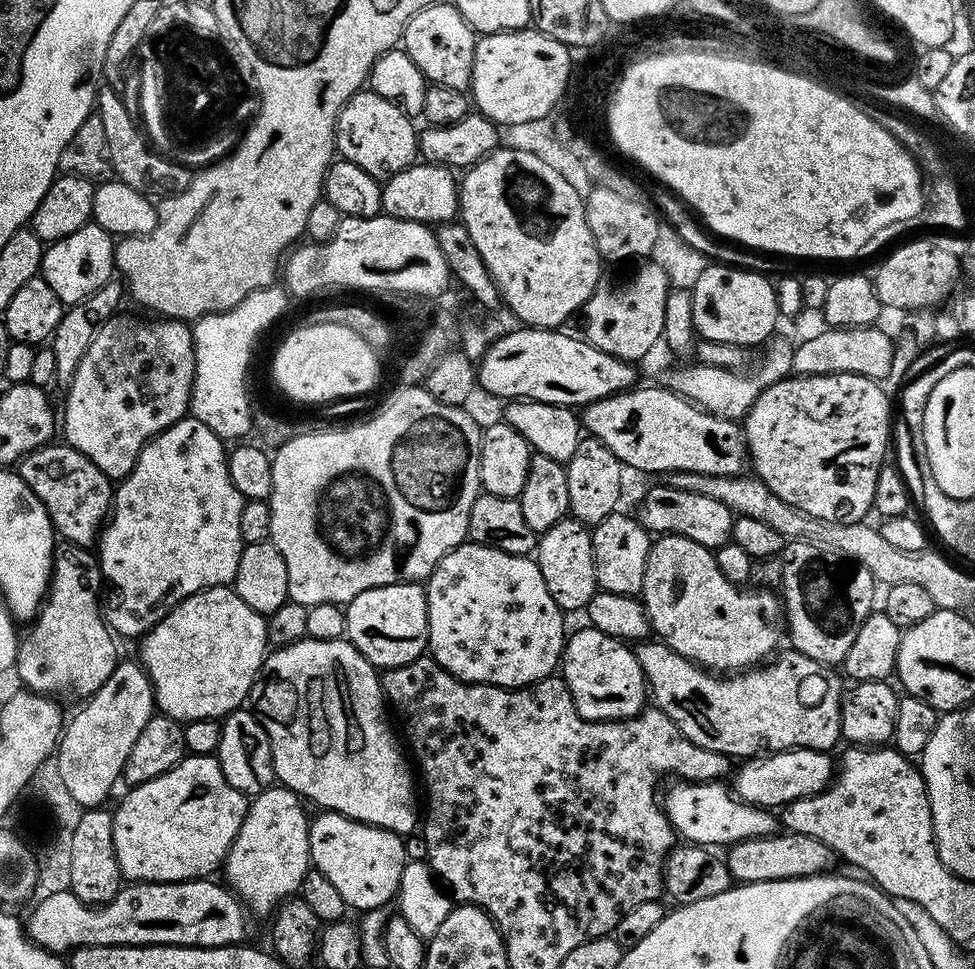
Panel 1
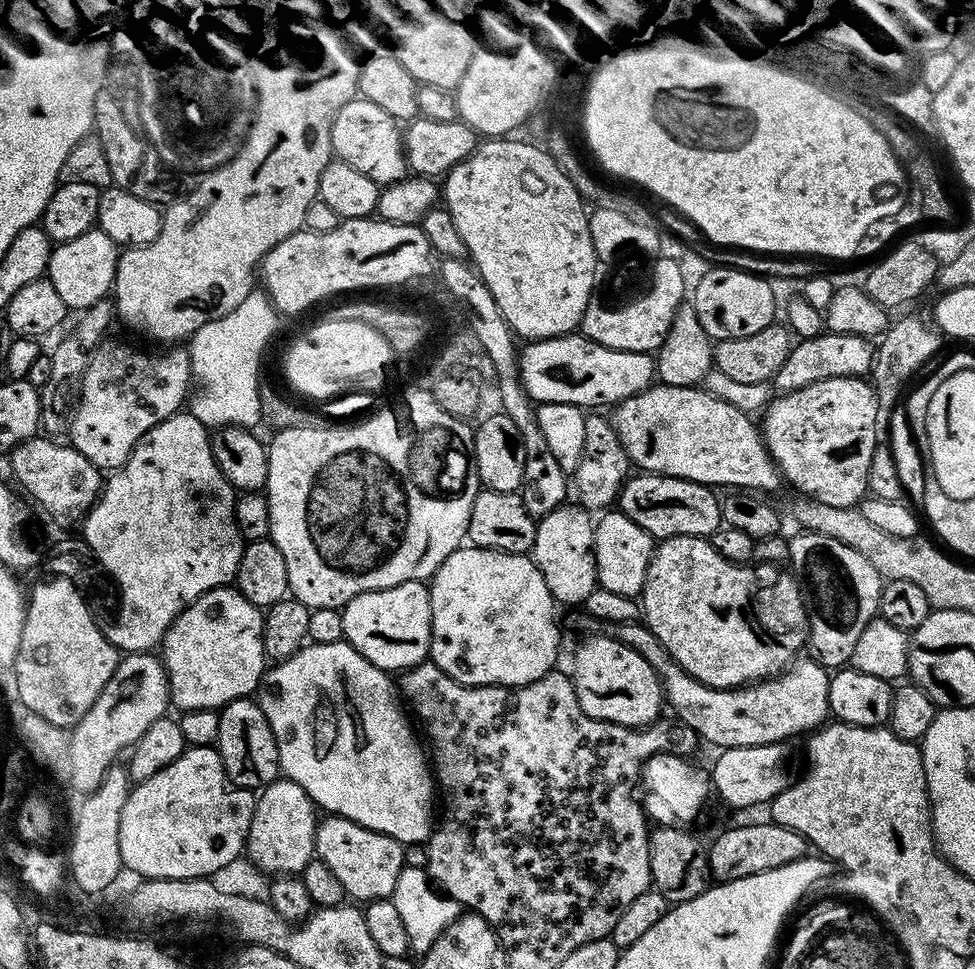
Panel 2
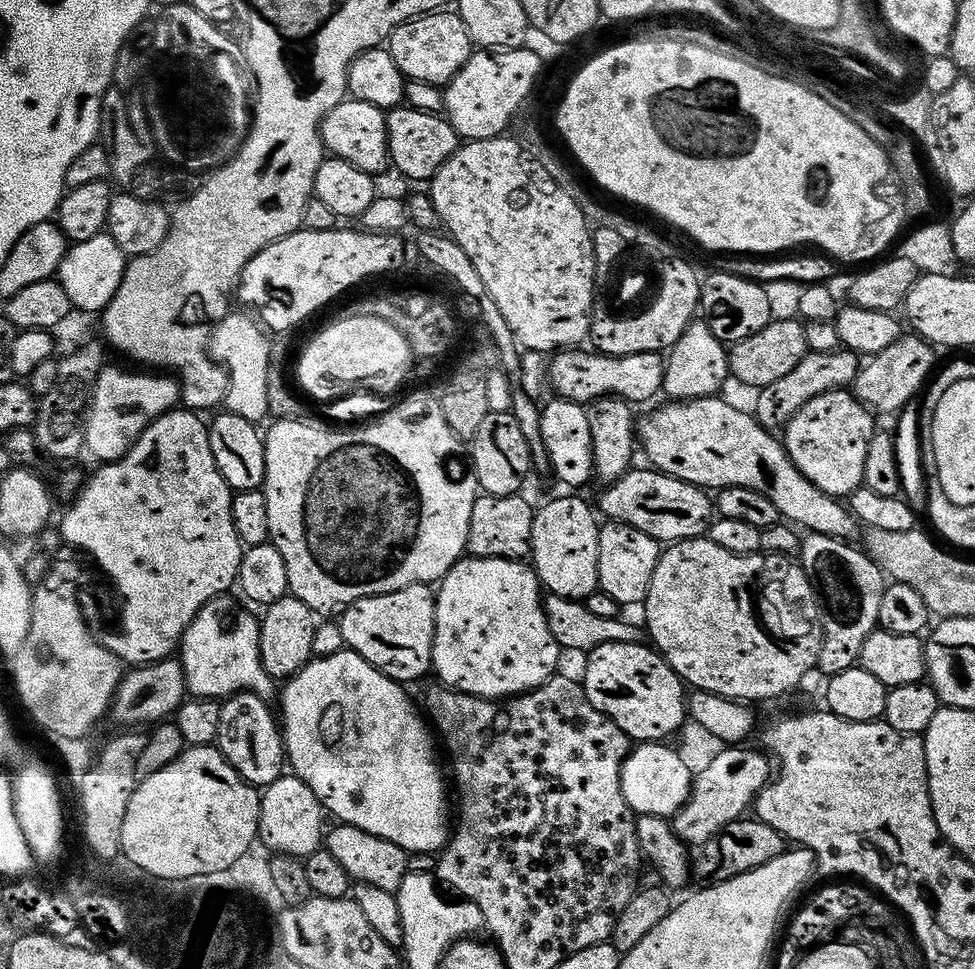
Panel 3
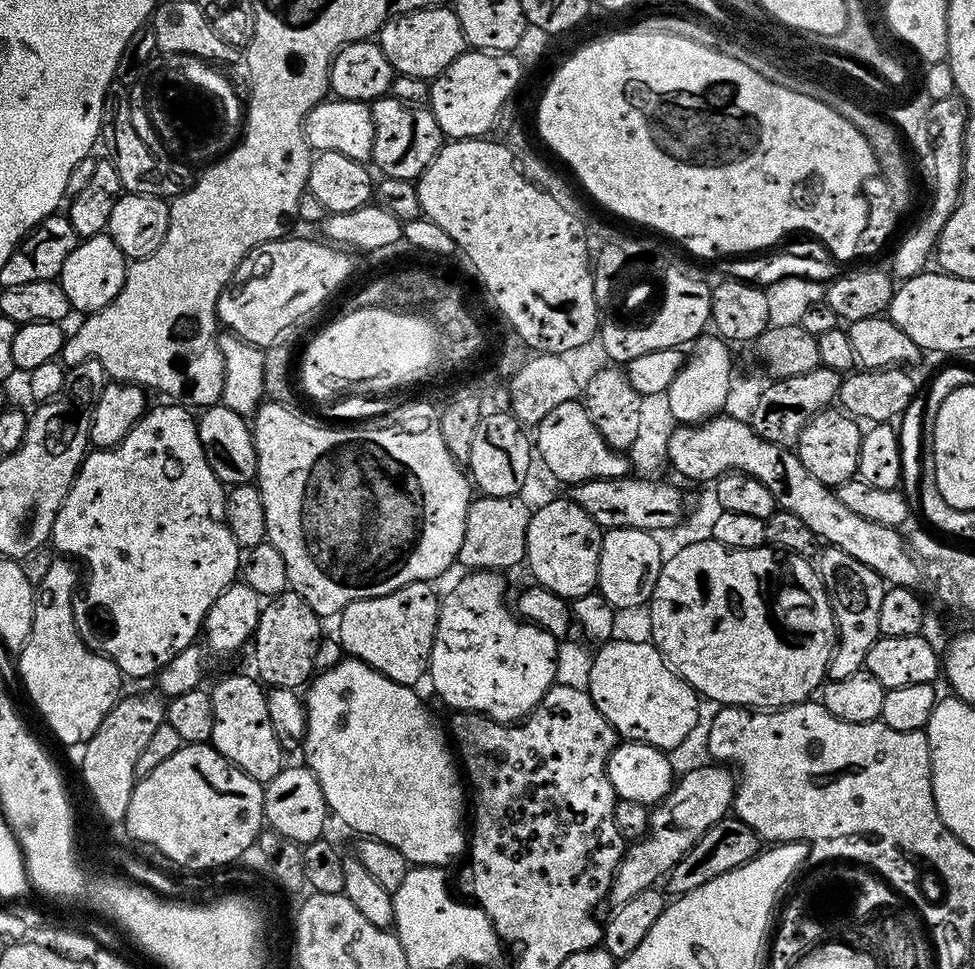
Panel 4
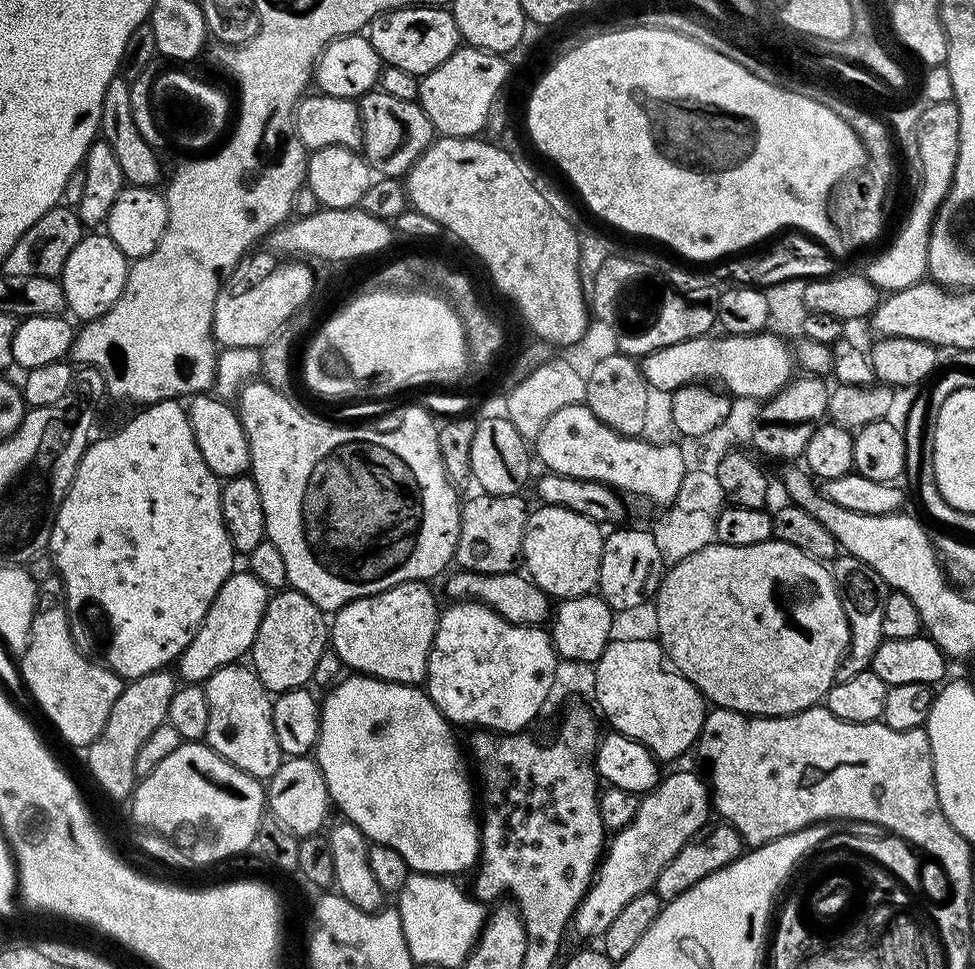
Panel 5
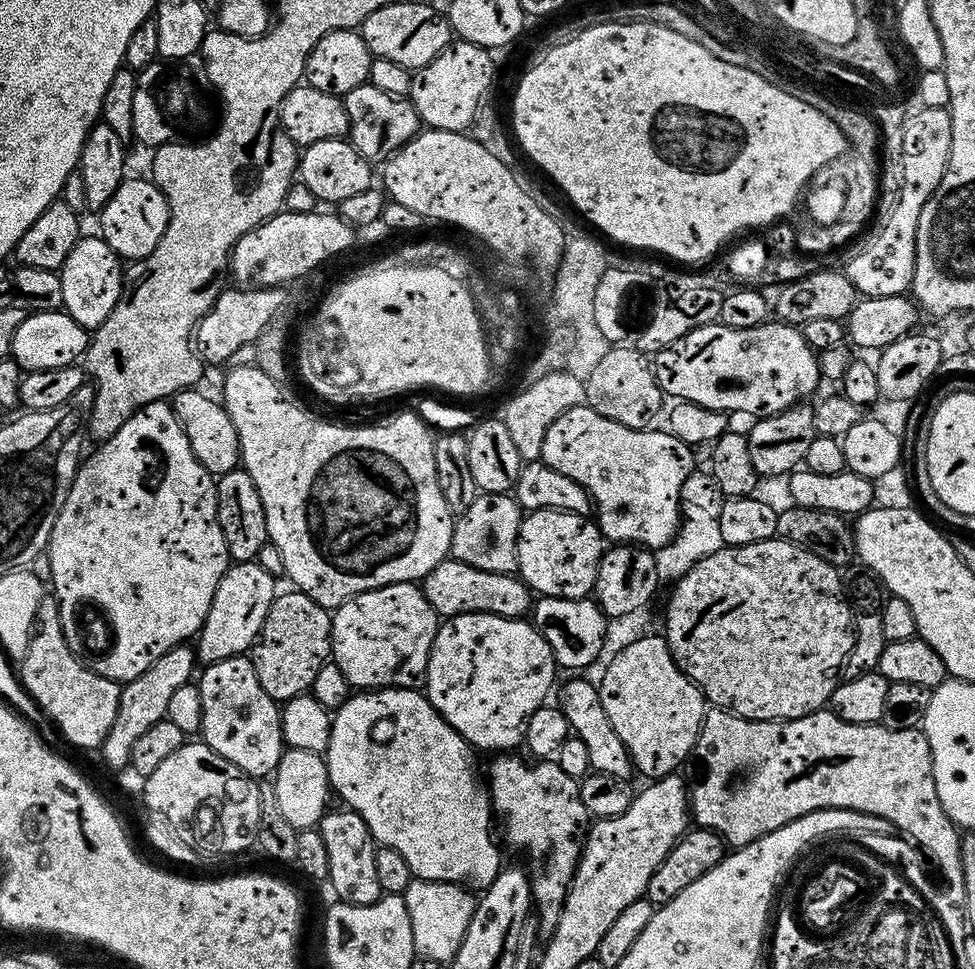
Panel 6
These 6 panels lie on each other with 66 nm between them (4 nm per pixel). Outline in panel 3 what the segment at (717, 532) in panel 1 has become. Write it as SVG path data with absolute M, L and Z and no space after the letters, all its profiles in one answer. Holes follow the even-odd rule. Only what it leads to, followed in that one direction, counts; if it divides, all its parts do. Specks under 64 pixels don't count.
M648 466L643 467L630 468L605 487L607 489L596 501L597 507L601 508L601 515L606 515L603 517L615 523L634 526L662 544L701 537L714 514L711 495L696 484L676 479Z

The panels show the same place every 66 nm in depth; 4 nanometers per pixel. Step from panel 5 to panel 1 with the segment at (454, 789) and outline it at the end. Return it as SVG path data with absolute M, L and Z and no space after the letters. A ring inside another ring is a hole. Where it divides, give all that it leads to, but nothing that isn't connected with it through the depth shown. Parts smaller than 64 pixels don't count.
M305 638L293 644L273 647L271 651L265 655L264 664L260 667L260 672L256 676L250 697L250 708L251 711L256 713L256 716L262 722L262 726L266 730L266 734L270 738L270 750L272 751L276 780L279 781L283 787L289 788L291 792L299 794L305 801L311 802L311 800L313 800L318 806L317 809L320 810L337 812L343 816L360 820L364 824L373 824L374 826L385 828L391 832L409 834L408 832L414 831L415 828L417 831L418 788L414 783L414 772L410 767L409 757L406 755L401 741L398 739L398 736L398 741L396 741L396 736L392 733L391 726L384 721L386 692L382 687L381 673L377 671L372 663L347 639L318 640Z

